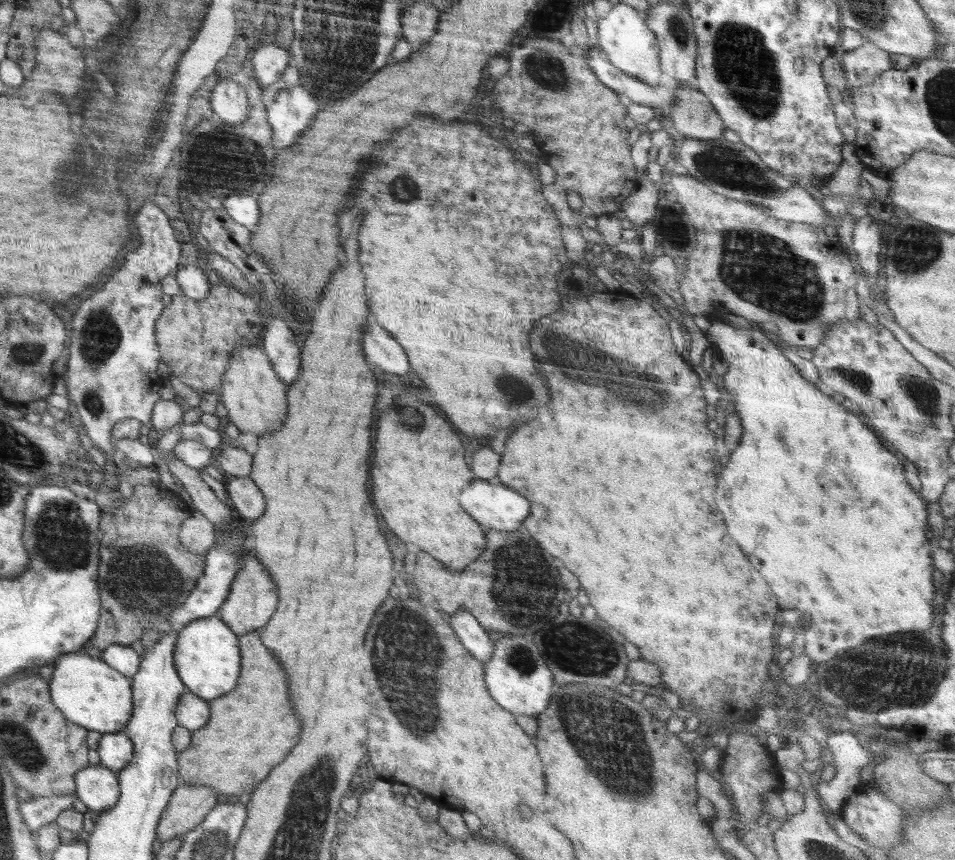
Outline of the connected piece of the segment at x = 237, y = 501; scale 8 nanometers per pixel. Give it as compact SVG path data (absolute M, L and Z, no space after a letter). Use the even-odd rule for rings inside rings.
M249 476L230 480L227 493L242 517L256 520L264 514L264 496Z

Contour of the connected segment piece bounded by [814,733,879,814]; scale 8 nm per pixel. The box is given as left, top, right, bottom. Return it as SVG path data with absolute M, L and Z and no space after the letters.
M852 733L832 734L827 738L826 752L835 762L837 773L834 778L829 781L820 780L814 786L820 798L824 800L824 804L834 812L834 814L842 814L843 808L847 805L849 798L857 792L857 788L861 786L859 770L866 766L875 756L878 750L874 748L878 744L878 740L870 740L867 744L860 744L856 735Z

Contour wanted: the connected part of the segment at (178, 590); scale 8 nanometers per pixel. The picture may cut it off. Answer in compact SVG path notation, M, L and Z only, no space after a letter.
M135 486L132 496L122 497L121 506L115 506L114 500L120 498L117 488L98 492L94 496L104 510L104 546L100 544L100 566L98 566L98 590L102 598L102 610L94 636L91 638L92 646L100 648L98 653L112 644L131 645L136 640L141 640L145 632L168 632L171 624L168 622L170 614L176 610L194 591L197 580L204 574L205 557L188 552L179 541L179 532L182 524L193 512L186 505L186 499L170 491L161 489L160 486Z

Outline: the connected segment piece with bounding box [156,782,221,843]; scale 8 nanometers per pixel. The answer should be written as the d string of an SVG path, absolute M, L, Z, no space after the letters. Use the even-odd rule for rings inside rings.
M181 782L161 814L156 832L158 840L164 843L186 834L220 801L220 796L209 786Z

